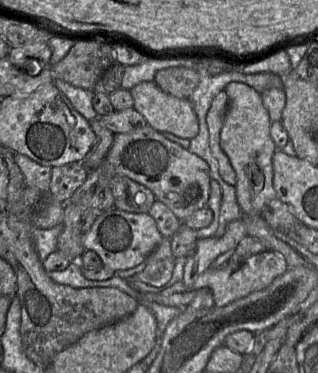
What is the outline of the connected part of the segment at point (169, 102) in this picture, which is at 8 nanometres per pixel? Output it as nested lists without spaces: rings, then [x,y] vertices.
[[[141,82],[130,90],[134,106],[147,121],[147,125],[163,133],[168,132],[183,139],[192,139],[199,132],[199,121],[188,98],[166,94],[153,82]]]

